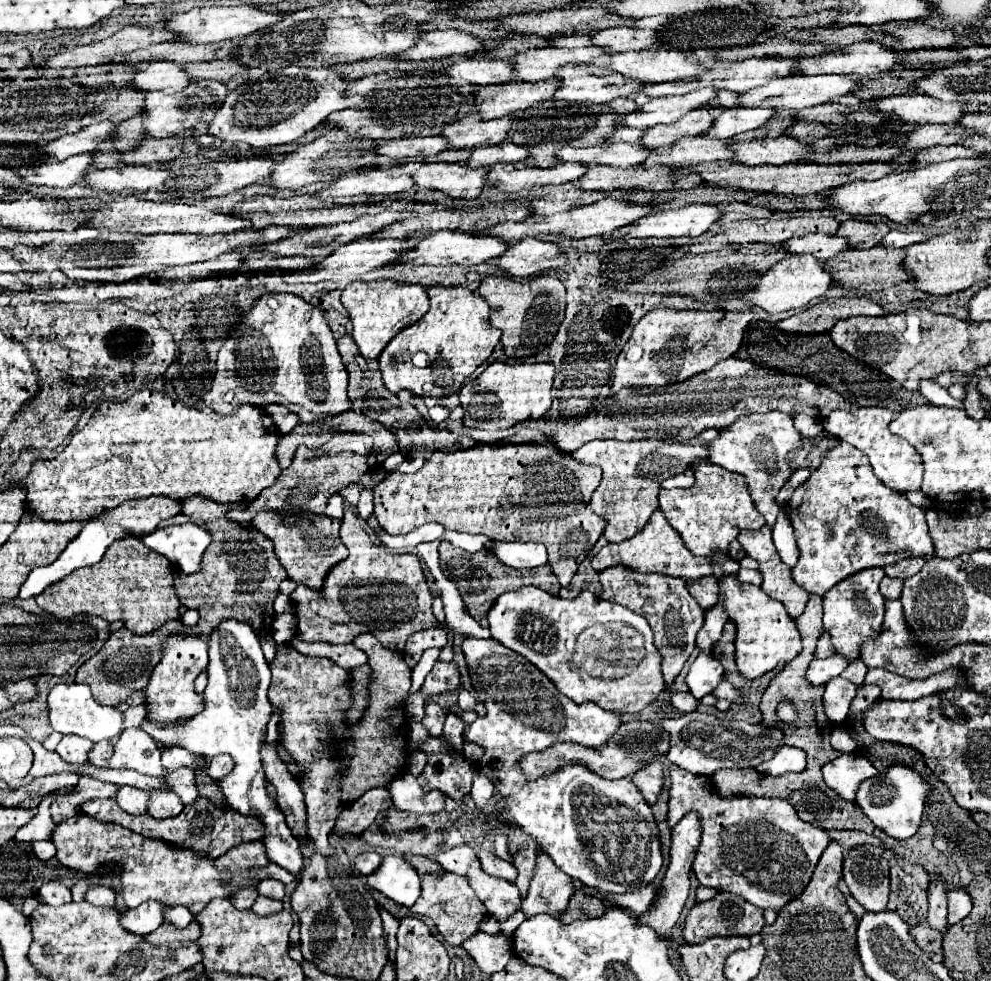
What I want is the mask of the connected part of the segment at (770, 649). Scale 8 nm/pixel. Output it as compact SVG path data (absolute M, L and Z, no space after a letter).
M727 575L719 581L719 593L723 595L723 605L729 619L737 625L735 657L743 677L757 679L763 673L775 669L779 663L789 663L797 657L801 651L801 633L797 631L795 619L789 617L787 609L779 601L767 597L757 585L739 583L735 575Z

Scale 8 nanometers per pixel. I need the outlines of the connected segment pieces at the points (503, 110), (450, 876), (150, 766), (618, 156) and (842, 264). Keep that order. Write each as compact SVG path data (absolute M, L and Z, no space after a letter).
M541 81L541 83L505 83L505 85L485 85L475 95L479 97L479 113L481 119L497 119L507 117L509 113L529 109L539 101L553 99L557 91L557 81Z
M443 871L441 875L427 873L423 877L423 891L421 891L419 899L415 901L415 905L411 907L411 911L417 915L431 917L435 921L439 933L453 947L461 945L465 939L469 939L473 933L477 933L481 921L485 921L489 917L489 911L485 911L485 905L481 905L481 901L477 901L477 895L473 893L469 881L465 881L465 877L457 877L455 873L449 873L449 871Z
M125 729L115 745L109 767L113 769L125 767L143 775L159 777L165 771L159 755L161 751L157 743L143 729Z
M601 143L595 147L563 147L557 151L561 161L585 163L585 165L613 165L613 167L637 167L645 163L645 159L653 153L653 149L641 149L633 143Z
M875 245L871 249L847 249L837 257L825 261L825 269L833 275L835 283L841 283L845 287L857 287L865 293L873 293L909 279L909 273L905 273L901 261L905 261L905 249L889 249L885 245Z

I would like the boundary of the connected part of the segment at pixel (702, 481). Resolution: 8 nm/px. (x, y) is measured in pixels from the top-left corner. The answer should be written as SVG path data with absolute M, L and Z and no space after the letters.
M697 461L697 465L693 465L693 473L693 487L660 491L660 510L693 555L729 555L729 545L737 539L739 531L761 529L765 525L765 517L755 509L747 489L747 479L739 473L729 473L711 461Z

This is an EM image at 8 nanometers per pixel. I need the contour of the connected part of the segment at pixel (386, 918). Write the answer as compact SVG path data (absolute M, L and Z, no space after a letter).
M379 909L381 913L381 919L383 919L383 931L385 931L385 939L387 939L387 949L389 949L389 959L393 961L395 957L395 947L397 947L397 941L395 941L395 933L397 933L397 927L399 927L399 919L393 917L387 909Z

